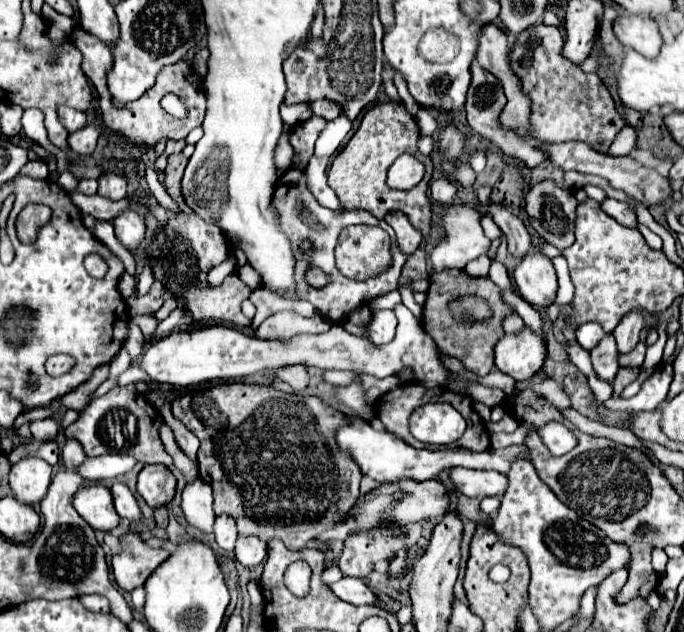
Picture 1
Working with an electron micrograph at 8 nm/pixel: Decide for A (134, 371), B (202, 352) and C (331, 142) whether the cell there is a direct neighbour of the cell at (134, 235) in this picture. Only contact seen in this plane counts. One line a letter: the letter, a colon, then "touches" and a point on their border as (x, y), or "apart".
A: apart
B: apart
C: apart

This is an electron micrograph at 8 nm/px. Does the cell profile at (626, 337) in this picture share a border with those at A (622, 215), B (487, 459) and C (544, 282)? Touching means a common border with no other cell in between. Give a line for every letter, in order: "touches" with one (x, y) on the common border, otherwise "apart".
A: apart
B: apart
C: apart

